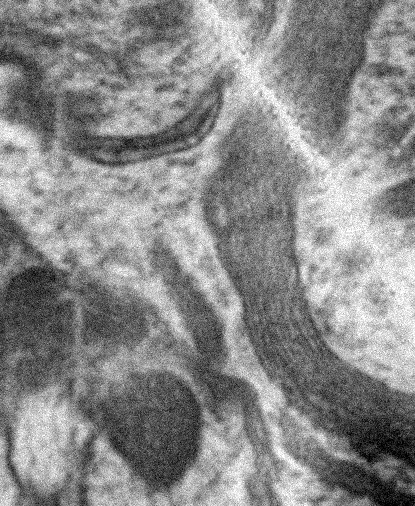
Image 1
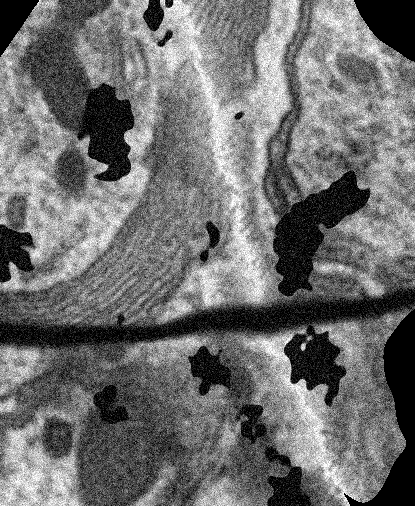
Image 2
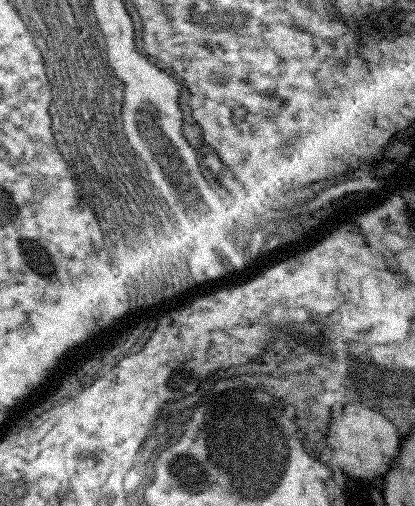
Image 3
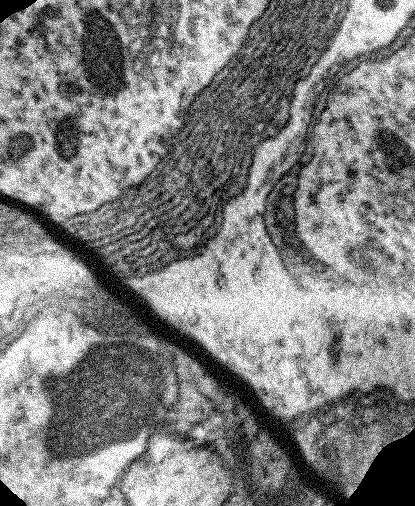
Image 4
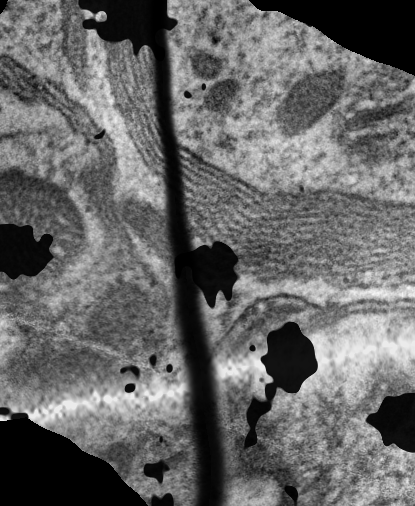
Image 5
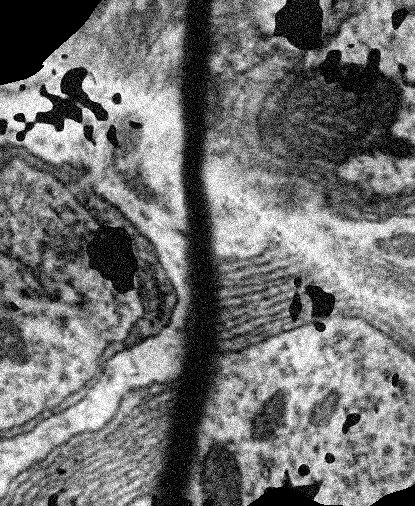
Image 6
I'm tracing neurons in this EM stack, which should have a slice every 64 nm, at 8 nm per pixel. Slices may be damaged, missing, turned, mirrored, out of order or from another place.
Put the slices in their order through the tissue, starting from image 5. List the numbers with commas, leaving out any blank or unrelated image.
5, 1, 4, 6, 2, 3

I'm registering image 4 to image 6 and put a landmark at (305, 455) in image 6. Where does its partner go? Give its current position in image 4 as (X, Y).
(21, 100)

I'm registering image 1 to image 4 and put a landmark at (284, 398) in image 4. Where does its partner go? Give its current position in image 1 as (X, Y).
(62, 259)

